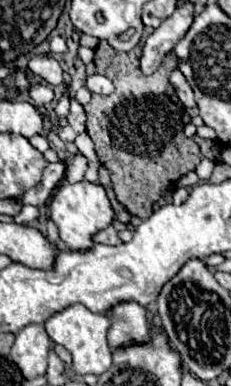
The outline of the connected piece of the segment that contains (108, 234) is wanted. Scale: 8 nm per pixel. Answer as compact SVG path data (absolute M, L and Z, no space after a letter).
M112 225L106 227L106 229L102 229L102 231L98 231L92 239L94 239L94 243L106 243L106 245L120 245L122 243L118 239L118 233L116 233L116 229Z

